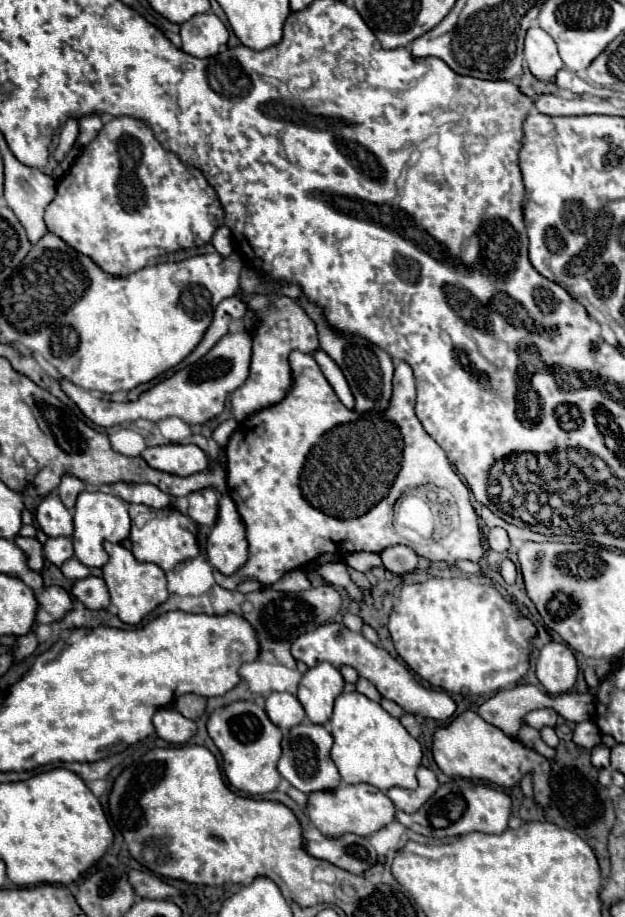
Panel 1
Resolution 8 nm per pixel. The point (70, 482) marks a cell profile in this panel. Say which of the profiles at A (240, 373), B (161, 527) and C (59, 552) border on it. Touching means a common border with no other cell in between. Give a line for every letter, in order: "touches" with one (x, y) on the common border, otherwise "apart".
A: apart
B: apart
C: apart

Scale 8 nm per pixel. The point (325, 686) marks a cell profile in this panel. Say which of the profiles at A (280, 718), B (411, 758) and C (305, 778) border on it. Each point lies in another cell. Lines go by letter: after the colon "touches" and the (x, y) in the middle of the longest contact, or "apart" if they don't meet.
A: touches (302, 708)
B: touches (332, 708)
C: touches (316, 723)

